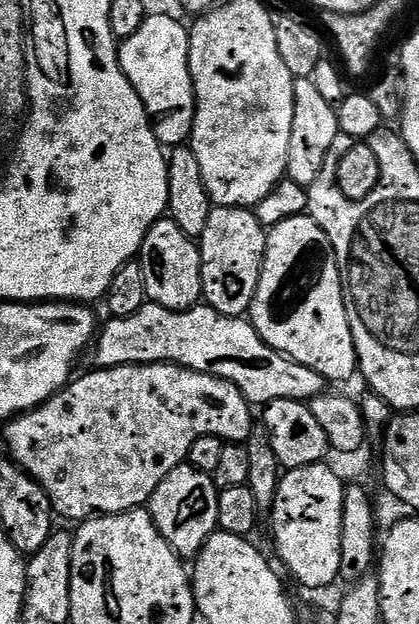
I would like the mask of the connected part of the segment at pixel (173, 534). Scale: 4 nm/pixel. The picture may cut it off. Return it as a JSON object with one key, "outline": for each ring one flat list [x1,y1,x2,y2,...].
{"outline":[[189,463,178,464,175,469,153,490,149,511,157,530,169,542,172,550,181,558,194,558,205,546,208,538,219,526,217,522,217,498,219,488,210,472,197,470]]}

